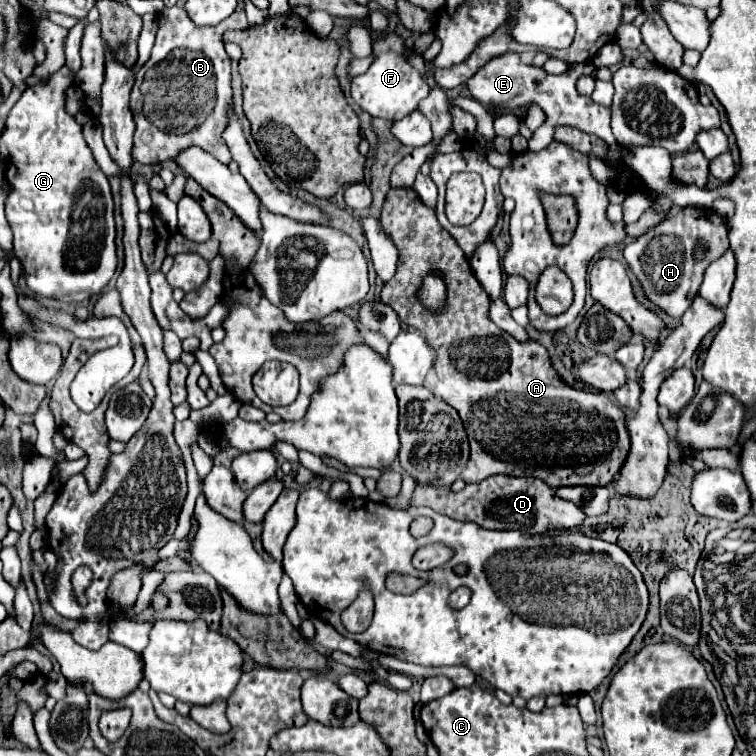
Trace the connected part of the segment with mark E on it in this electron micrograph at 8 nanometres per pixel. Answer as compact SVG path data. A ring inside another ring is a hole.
M505 53L501 57L487 61L485 65L481 65L475 71L475 75L467 79L467 89L469 89L471 97L475 101L483 103L487 109L515 111L517 105L535 101L547 113L547 119L528 141L528 150L530 151L545 149L553 141L553 133L559 125L571 125L571 127L581 129L585 133L595 133L607 145L617 145L617 141L611 133L611 111L607 107L595 103L591 97L579 95L575 91L577 79L581 75L591 75L593 71L595 71L595 65L591 61L583 61L583 63L571 63L569 69L561 75L549 75L543 67L523 63L517 53Z

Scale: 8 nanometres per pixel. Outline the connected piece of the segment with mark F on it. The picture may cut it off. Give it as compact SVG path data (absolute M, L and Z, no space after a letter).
M390 31L383 34L385 35L377 35L377 39L372 45L372 52L375 54L376 59L371 63L371 67L367 69L367 73L363 73L351 81L351 97L355 99L355 103L361 109L371 113L373 117L389 119L389 121L395 123L395 121L407 117L409 113L413 113L417 109L419 101L423 97L427 97L429 85L419 75L419 71L415 71L401 57L401 53L405 51L401 37Z

